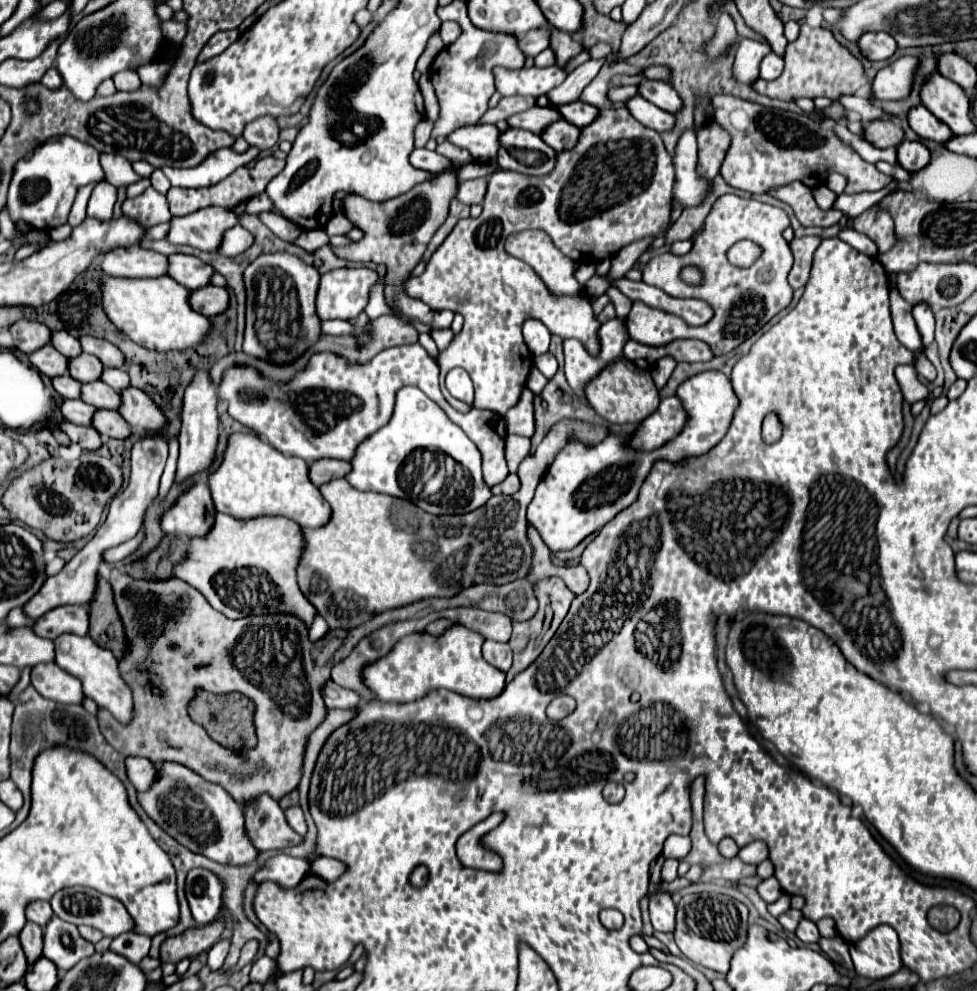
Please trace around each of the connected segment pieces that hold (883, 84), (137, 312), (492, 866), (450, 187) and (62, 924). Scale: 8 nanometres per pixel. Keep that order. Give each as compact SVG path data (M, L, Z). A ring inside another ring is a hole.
M911 55L899 57L897 61L889 63L881 71L877 71L875 79L871 81L871 95L877 101L907 99L913 89L917 67L919 67L919 59Z
M171 277L159 279L103 279L103 307L107 317L115 323L119 331L131 337L145 349L151 351L185 351L201 345L211 329L213 321L193 311L189 303L191 291L179 285Z
M493 813L489 815L485 821L477 823L473 829L469 829L467 833L463 833L457 841L457 857L459 861L465 865L465 867L481 867L481 869L487 869L487 871L499 871L501 869L501 859L487 851L479 839L481 835L489 833L493 827L497 827L501 821L505 819L503 813Z
M451 169L451 171L439 173L439 177L433 181L427 181L423 185L415 185L415 189L411 189L395 199L373 203L369 199L359 197L359 195L349 195L343 201L345 215L359 229L365 231L365 237L349 247L333 247L333 251L337 253L337 257L349 259L349 261L360 261L357 264L381 261L387 267L387 275L383 279L385 301L387 301L391 311L405 315L407 323L411 323L411 319L417 319L421 323L431 323L433 311L423 301L407 295L405 283L411 279L411 271L421 261L433 233L445 221L447 211L449 211L449 201L455 197L455 189L457 189L455 169Z
M53 917L43 931L43 955L51 959L59 973L69 971L81 959L87 959L95 953L95 945L83 939L73 923L67 923L59 917Z

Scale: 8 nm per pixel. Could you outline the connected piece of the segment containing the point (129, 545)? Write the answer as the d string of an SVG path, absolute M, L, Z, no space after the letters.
M141 527L141 529L139 529L139 533L137 533L131 541L125 541L123 545L119 545L119 547L115 547L115 549L107 551L107 553L105 553L107 563L117 563L117 561L121 561L121 559L129 557L131 553L135 553L135 551L137 551L137 547L143 543L143 539L145 539L145 527Z

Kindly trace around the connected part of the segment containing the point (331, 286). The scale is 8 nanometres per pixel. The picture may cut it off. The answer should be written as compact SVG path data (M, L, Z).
M339 267L321 275L317 291L317 313L325 319L355 319L365 311L371 289L379 275L367 267Z

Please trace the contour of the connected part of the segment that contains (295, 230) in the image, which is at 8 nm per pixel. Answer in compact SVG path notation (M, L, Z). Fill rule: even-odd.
M261 213L259 219L261 219L279 239L283 239L283 241L293 243L293 241L301 235L301 229L299 229L295 223L283 219L283 217L275 215L275 213Z

